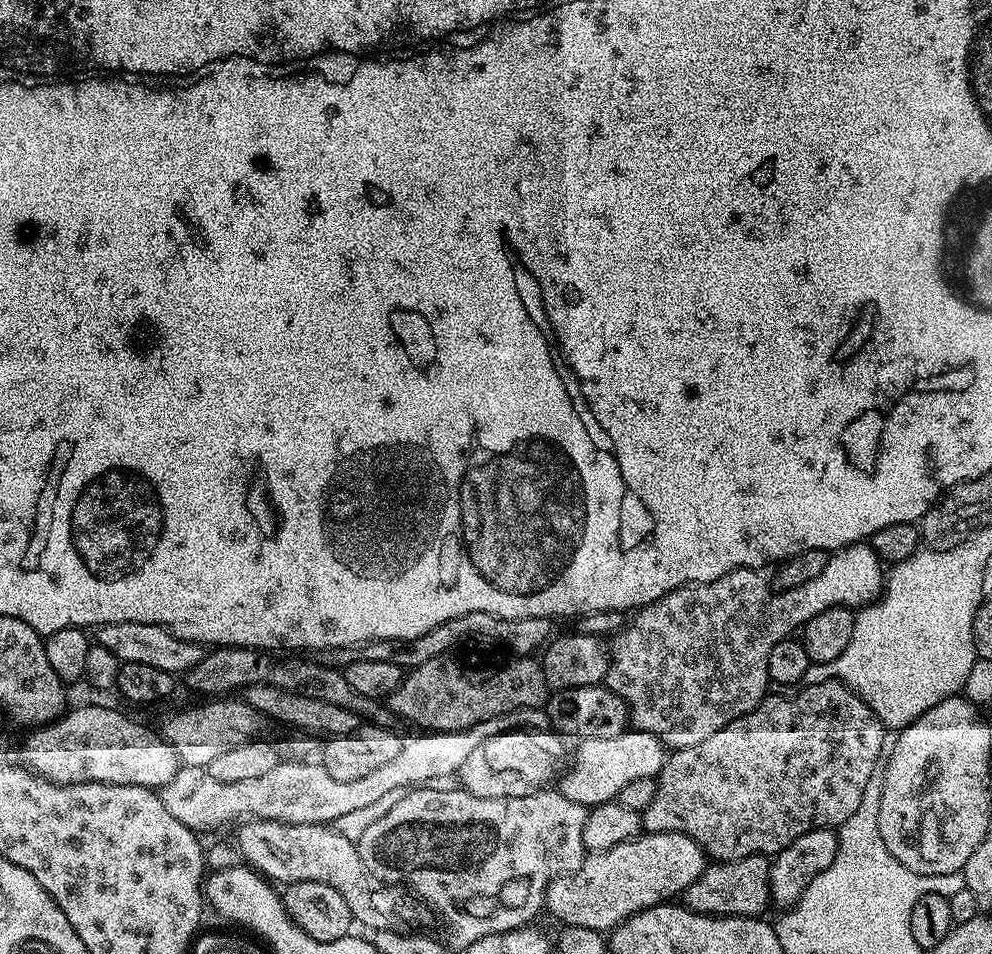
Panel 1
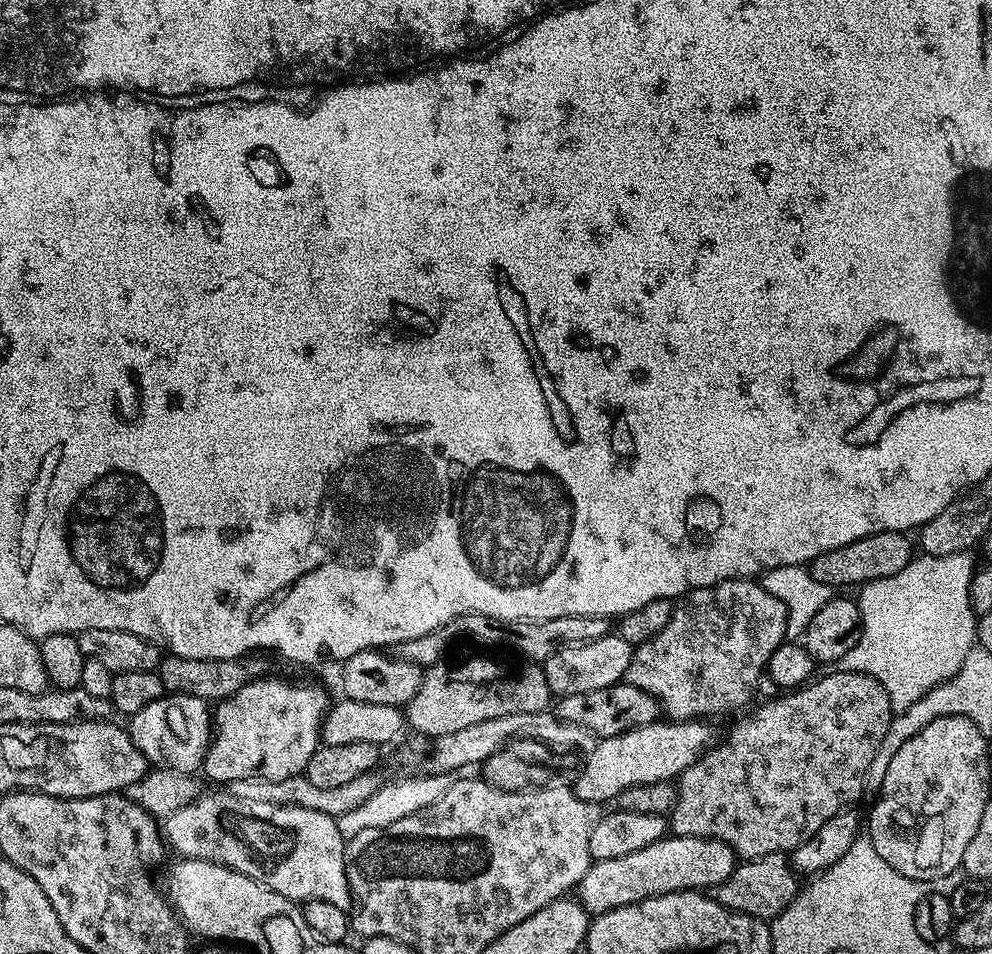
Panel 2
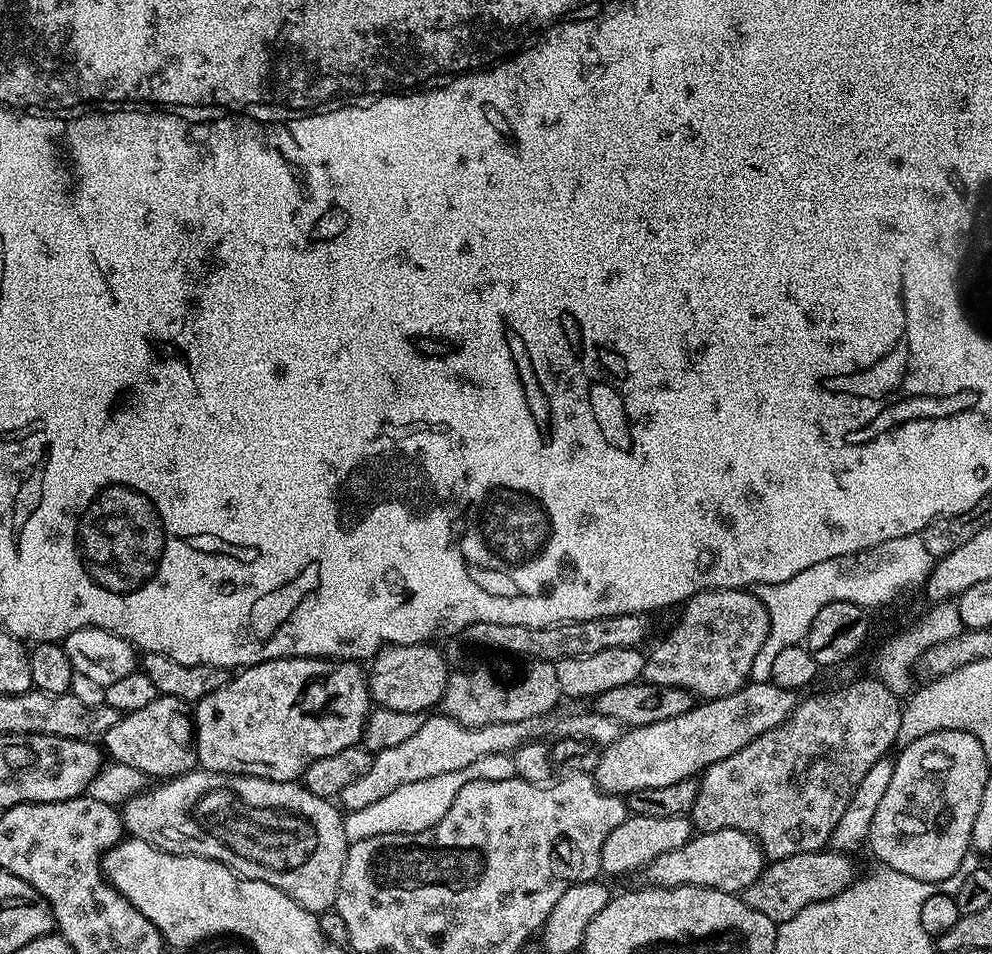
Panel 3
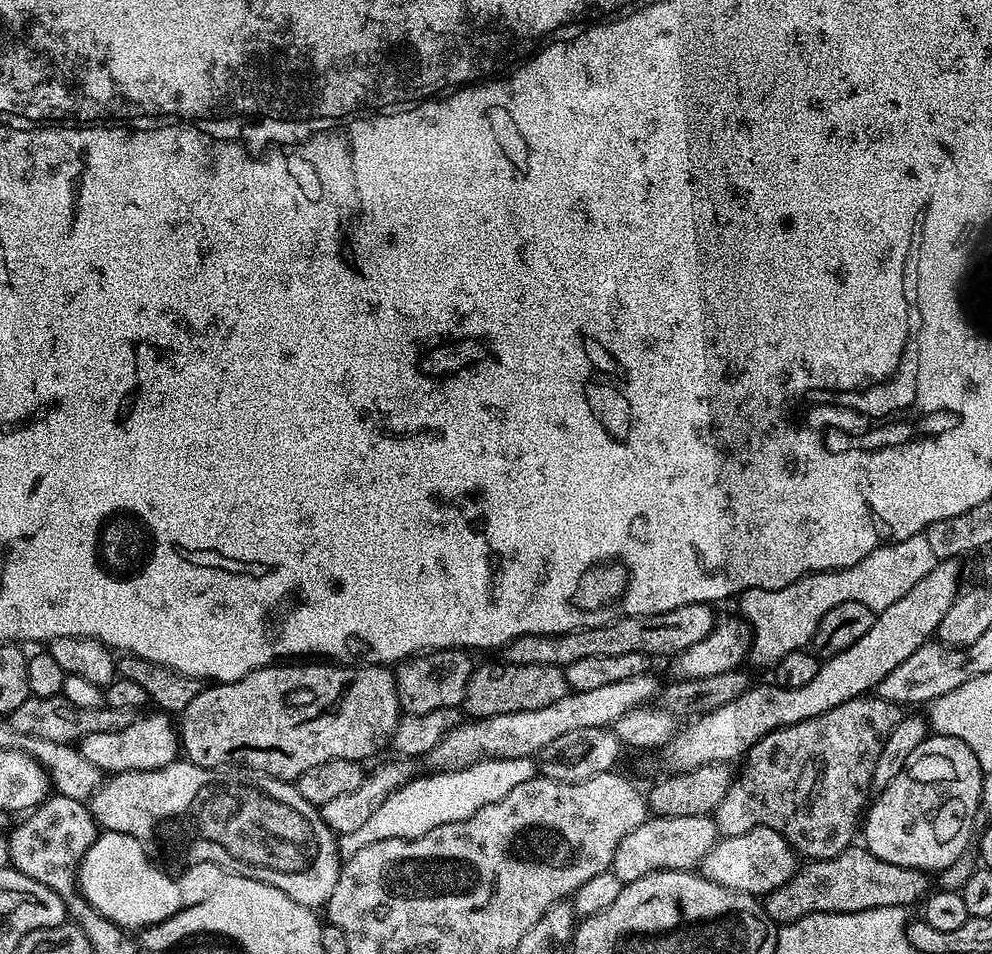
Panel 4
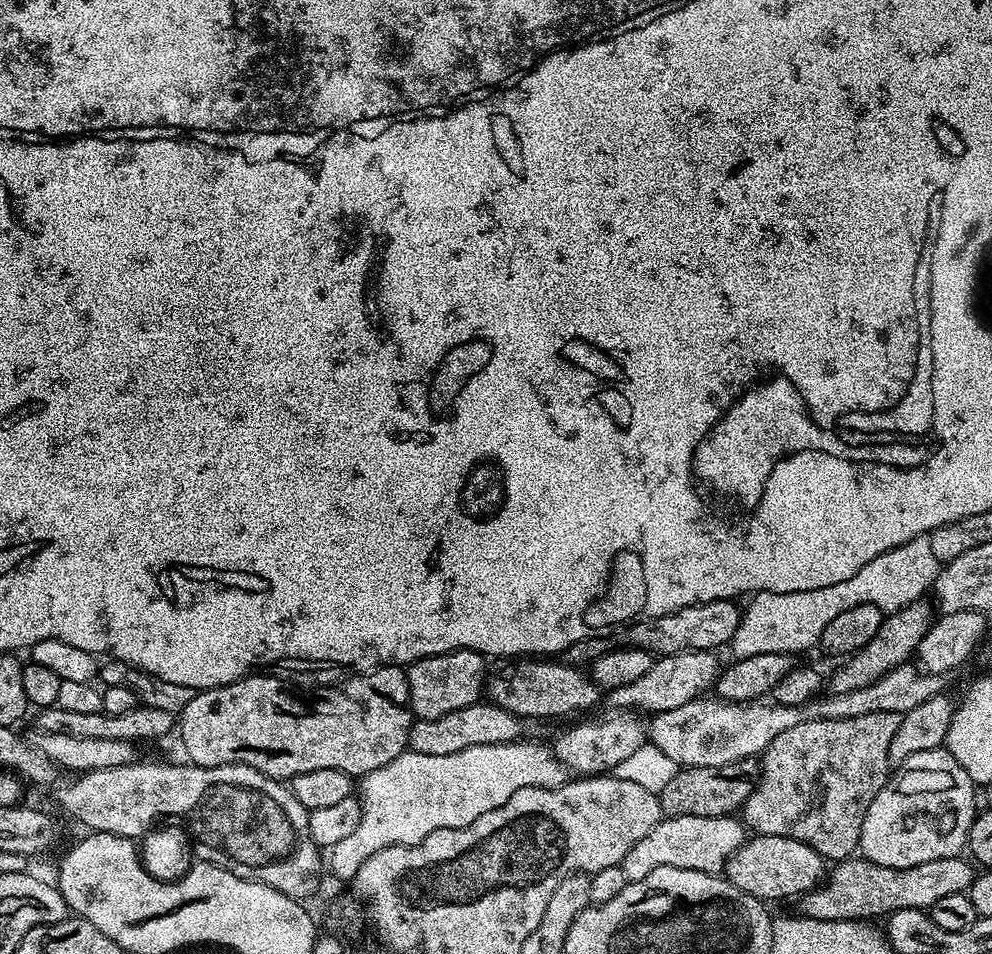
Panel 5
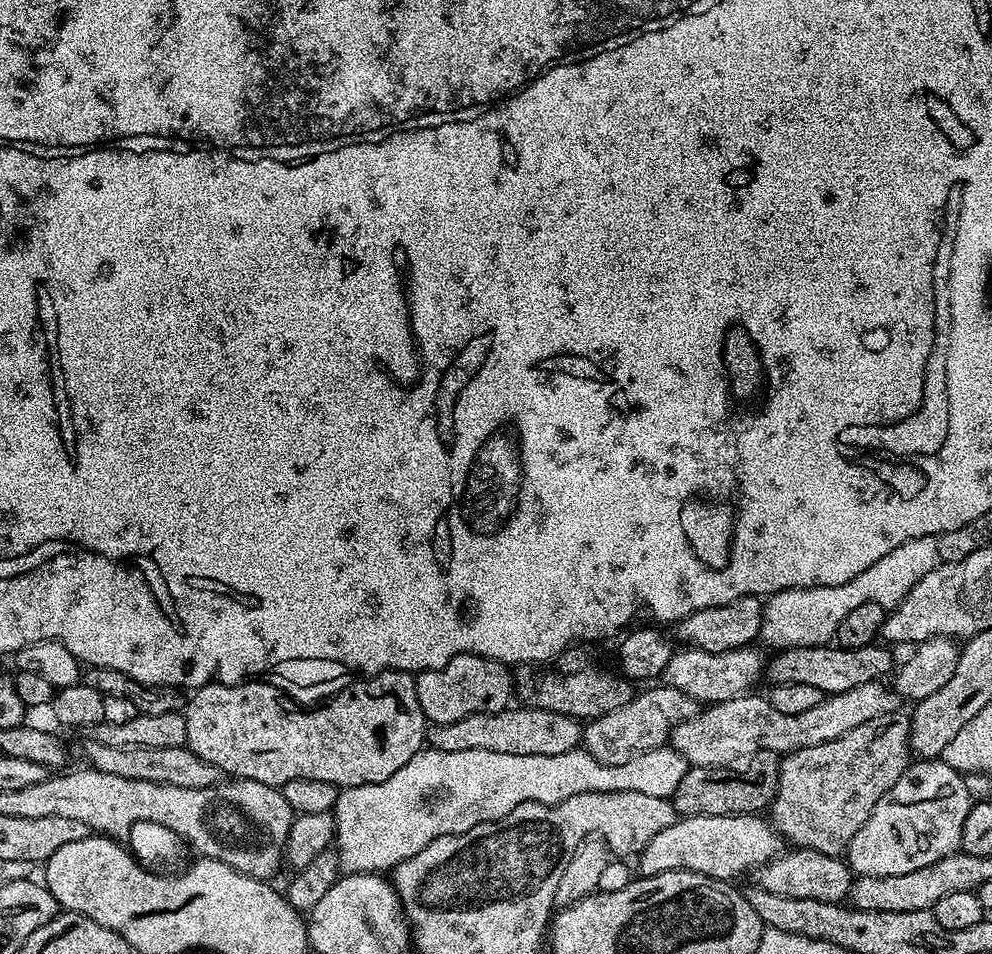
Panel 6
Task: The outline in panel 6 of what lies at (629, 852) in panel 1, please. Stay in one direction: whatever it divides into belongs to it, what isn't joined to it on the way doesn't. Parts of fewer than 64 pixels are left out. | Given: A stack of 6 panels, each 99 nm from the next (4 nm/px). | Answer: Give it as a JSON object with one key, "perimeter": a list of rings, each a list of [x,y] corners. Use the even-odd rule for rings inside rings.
{"perimeter":[[[809,848],[781,851],[773,860],[767,860],[755,869],[755,883],[770,894],[778,894],[782,898],[806,898],[821,900],[827,904],[843,901],[852,888],[854,879],[847,863],[843,859],[818,854]]]}

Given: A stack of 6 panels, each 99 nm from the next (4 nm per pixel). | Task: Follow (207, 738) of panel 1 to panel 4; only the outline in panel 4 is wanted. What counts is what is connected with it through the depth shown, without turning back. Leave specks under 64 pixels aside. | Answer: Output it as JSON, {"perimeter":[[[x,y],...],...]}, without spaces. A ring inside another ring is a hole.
{"perimeter":[[[168,714],[156,716],[141,715],[126,730],[110,730],[106,734],[90,734],[79,741],[78,747],[82,758],[94,762],[98,770],[105,774],[117,772],[145,772],[158,770],[167,764],[175,764],[182,752],[177,725]]]}

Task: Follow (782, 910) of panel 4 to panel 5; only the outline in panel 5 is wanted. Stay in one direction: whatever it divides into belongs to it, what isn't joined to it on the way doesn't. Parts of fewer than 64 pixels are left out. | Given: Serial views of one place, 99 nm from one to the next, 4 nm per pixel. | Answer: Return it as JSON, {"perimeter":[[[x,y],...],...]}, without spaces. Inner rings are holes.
{"perimeter":[[[960,856],[934,858],[934,862],[922,862],[918,866],[910,866],[909,868],[878,866],[874,862],[863,858],[842,860],[831,865],[830,871],[821,883],[799,897],[800,909],[798,909],[798,912],[799,915],[808,916],[811,920],[858,920],[868,922],[873,919],[871,916],[887,918],[892,913],[907,908],[931,910],[934,902],[946,898],[946,894],[967,892],[974,875],[973,869],[968,869],[967,863],[969,864],[969,861]]]}

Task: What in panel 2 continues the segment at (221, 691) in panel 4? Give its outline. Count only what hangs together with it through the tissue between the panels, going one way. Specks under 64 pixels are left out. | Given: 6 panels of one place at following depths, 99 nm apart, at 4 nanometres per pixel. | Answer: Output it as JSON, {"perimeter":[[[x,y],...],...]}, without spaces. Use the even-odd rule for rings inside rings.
{"perimeter":[[[261,678],[242,686],[238,694],[221,700],[214,708],[212,742],[202,765],[213,785],[228,786],[233,780],[285,780],[299,776],[322,744],[324,718],[328,715],[330,699],[320,684],[291,684],[288,680]]]}

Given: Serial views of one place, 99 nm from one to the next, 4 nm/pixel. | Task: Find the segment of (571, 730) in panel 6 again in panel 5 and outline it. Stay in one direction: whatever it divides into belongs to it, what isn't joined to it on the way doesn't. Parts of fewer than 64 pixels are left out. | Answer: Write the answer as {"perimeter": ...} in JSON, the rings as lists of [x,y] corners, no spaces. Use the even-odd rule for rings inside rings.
{"perimeter":[[[477,702],[462,710],[442,714],[442,718],[416,720],[408,731],[408,748],[422,754],[445,756],[458,754],[470,746],[494,746],[495,744],[515,744],[521,739],[525,721],[521,717],[502,710],[491,702]]]}

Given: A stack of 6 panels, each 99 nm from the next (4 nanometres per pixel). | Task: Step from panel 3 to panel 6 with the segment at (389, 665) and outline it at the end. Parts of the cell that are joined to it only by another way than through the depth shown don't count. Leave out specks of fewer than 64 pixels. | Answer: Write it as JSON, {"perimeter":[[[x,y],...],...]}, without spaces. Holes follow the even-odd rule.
{"perimeter":[[[458,654],[454,658],[450,658],[450,662],[446,666],[428,668],[424,672],[415,673],[416,701],[425,721],[431,722],[433,725],[458,722],[458,718],[470,718],[470,714],[479,712],[500,712],[513,703],[512,678],[513,673],[507,664],[501,664],[498,660],[487,660],[485,656]]]}

